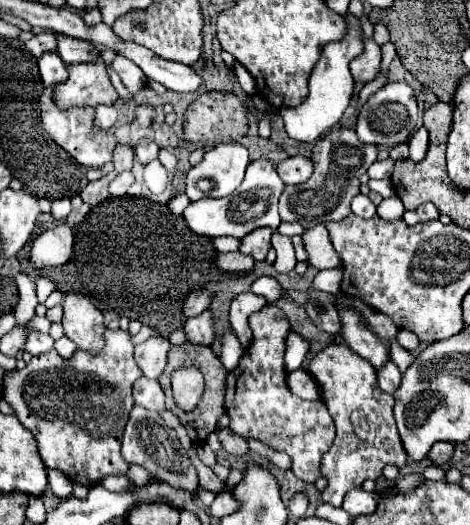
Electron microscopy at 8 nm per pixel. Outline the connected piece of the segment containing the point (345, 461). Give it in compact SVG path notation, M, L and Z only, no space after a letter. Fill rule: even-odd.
M327 345L313 355L307 371L321 387L321 399L337 427L337 437L321 461L321 475L327 479L321 497L325 503L339 507L349 489L361 487L365 479L377 479L387 463L399 467L407 463L407 453L393 419L395 401L377 387L375 367L347 345Z

